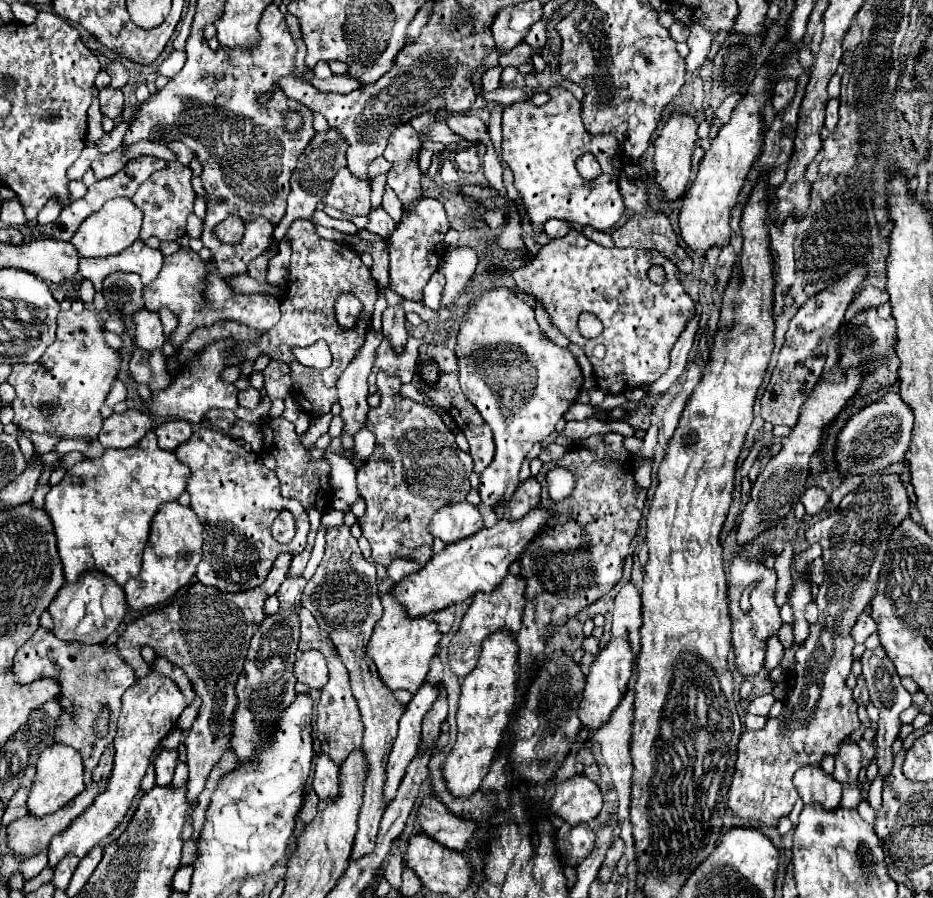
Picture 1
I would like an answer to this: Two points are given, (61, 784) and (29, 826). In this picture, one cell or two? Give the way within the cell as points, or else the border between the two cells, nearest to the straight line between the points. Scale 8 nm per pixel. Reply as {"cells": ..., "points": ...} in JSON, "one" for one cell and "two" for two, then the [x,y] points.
{"cells":"two","points":[[29,814],[37,818],[50,816],[52,813],[58,812],[58,809],[65,808],[77,796]]}

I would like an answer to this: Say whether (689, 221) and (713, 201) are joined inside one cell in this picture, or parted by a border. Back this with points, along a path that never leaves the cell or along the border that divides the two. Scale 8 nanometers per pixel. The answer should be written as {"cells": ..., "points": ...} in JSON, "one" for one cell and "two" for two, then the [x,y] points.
{"cells":"one","points":[[698,207]]}

